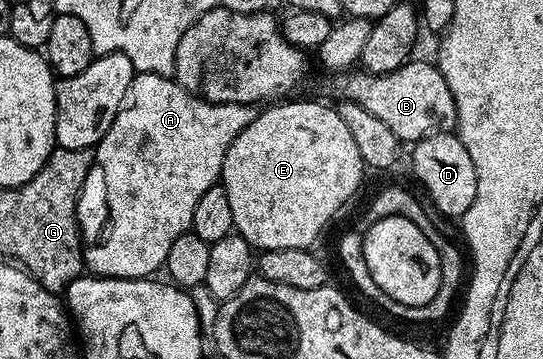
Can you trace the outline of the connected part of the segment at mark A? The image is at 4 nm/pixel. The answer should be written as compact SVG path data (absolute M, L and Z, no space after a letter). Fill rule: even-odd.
M139 72L135 75L130 89L126 92L126 103L116 114L108 134L96 146L96 165L104 170L105 185L108 192L108 214L109 225L104 235L97 243L91 243L84 252L84 268L87 273L95 276L107 276L108 278L124 278L125 280L141 280L155 275L154 272L163 267L168 258L168 250L180 234L192 229L192 214L196 214L196 206L200 198L213 184L219 183L224 166L224 158L228 154L228 146L243 132L246 127L257 118L259 109L252 104L214 104L210 100L204 100L201 96L189 92L186 88L179 86L177 80L169 76L157 76L151 72Z

